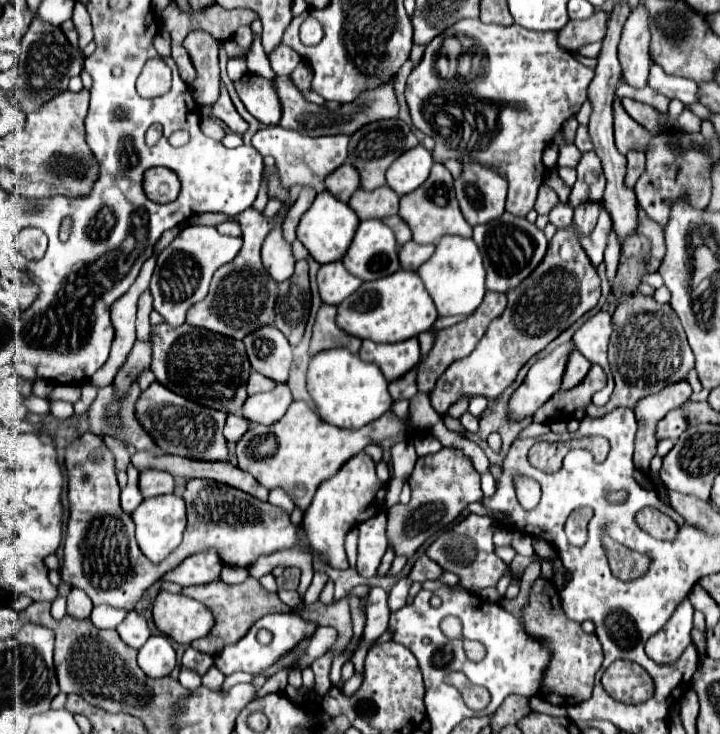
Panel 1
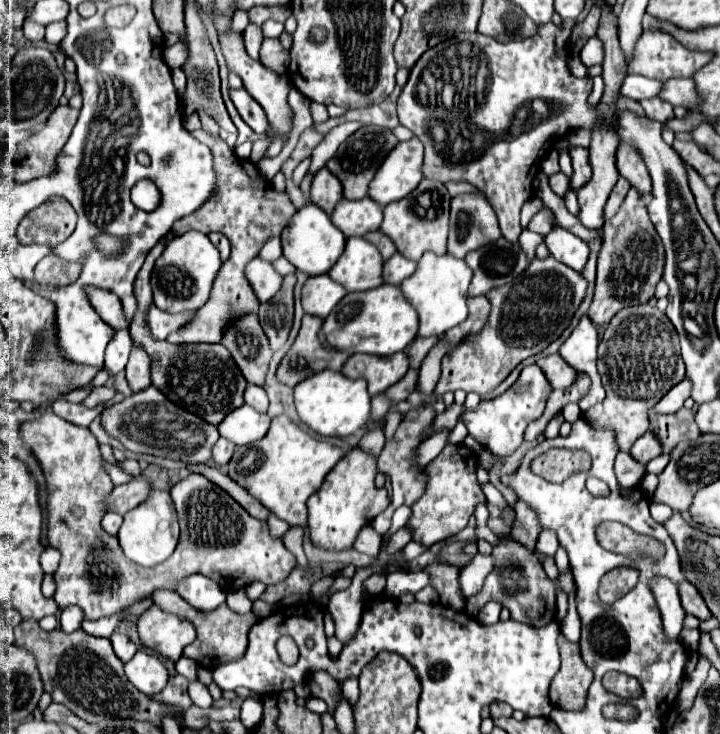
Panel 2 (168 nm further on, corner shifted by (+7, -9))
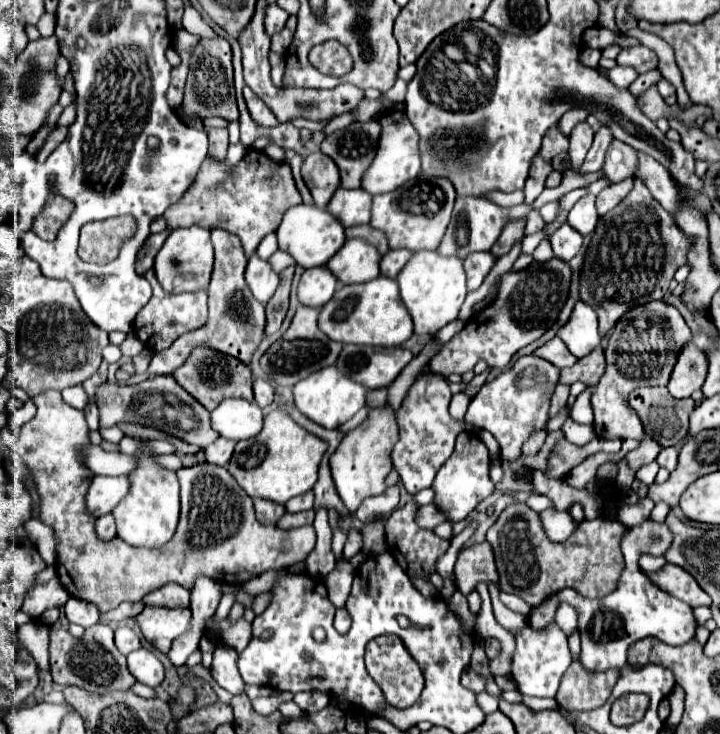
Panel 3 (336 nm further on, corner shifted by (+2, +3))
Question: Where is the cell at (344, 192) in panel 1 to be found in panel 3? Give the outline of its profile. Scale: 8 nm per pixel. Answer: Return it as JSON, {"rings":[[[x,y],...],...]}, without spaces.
{"rings":[[[315,152],[315,154],[307,156],[307,160],[303,162],[301,174],[303,174],[307,188],[313,194],[315,204],[319,208],[327,208],[331,196],[335,194],[335,190],[341,184],[337,164],[323,152]]]}

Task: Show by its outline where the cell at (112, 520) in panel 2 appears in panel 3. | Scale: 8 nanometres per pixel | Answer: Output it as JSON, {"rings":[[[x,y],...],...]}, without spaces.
{"rings":[[[105,514],[105,516],[97,518],[95,528],[97,528],[97,534],[99,534],[103,540],[113,538],[115,532],[117,532],[117,526],[115,526],[115,518],[113,518],[113,514]]]}

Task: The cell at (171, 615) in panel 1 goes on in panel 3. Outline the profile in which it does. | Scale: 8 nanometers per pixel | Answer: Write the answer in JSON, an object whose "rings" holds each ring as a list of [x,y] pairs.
{"rings":[[[145,606],[143,612],[137,616],[137,624],[147,642],[167,654],[171,650],[173,640],[191,628],[191,610]]]}

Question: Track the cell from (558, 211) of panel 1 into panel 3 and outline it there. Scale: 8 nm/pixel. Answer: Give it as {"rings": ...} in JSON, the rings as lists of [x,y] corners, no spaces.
{"rings":[[[565,222],[563,226],[559,226],[559,228],[551,234],[549,242],[551,242],[551,246],[553,246],[555,256],[561,258],[561,260],[565,260],[565,262],[569,262],[569,260],[571,260],[573,256],[577,256],[577,252],[581,250],[581,246],[583,246],[583,236]]]}

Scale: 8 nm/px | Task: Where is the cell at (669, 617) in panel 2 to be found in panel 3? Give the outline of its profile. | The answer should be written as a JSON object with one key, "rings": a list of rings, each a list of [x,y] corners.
{"rings":[[[647,554],[641,556],[641,560],[639,560],[641,570],[647,572],[647,574],[659,572],[659,570],[663,570],[667,564],[669,564],[669,560],[665,560],[665,558],[655,558],[655,556],[647,556]]]}

